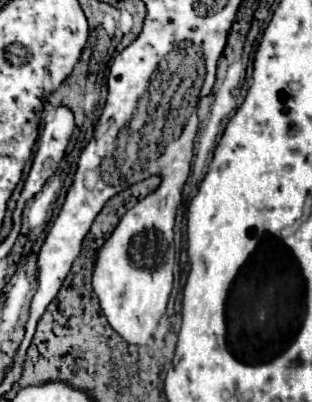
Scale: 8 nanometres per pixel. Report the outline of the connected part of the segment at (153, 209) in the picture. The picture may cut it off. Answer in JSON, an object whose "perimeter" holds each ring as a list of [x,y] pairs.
{"perimeter":[[[192,114],[182,134],[176,140],[166,142],[166,150],[156,164],[148,164],[148,174],[162,176],[162,184],[156,192],[152,192],[128,210],[118,228],[112,232],[110,240],[106,240],[94,262],[94,278],[92,286],[100,300],[100,306],[106,316],[114,316],[110,324],[114,330],[126,338],[128,344],[146,344],[152,336],[158,320],[168,321],[171,315],[165,315],[166,304],[173,290],[176,266],[176,251],[174,245],[174,220],[178,206],[182,202],[182,186],[190,174],[192,164],[192,144],[198,130],[198,116]]]}

